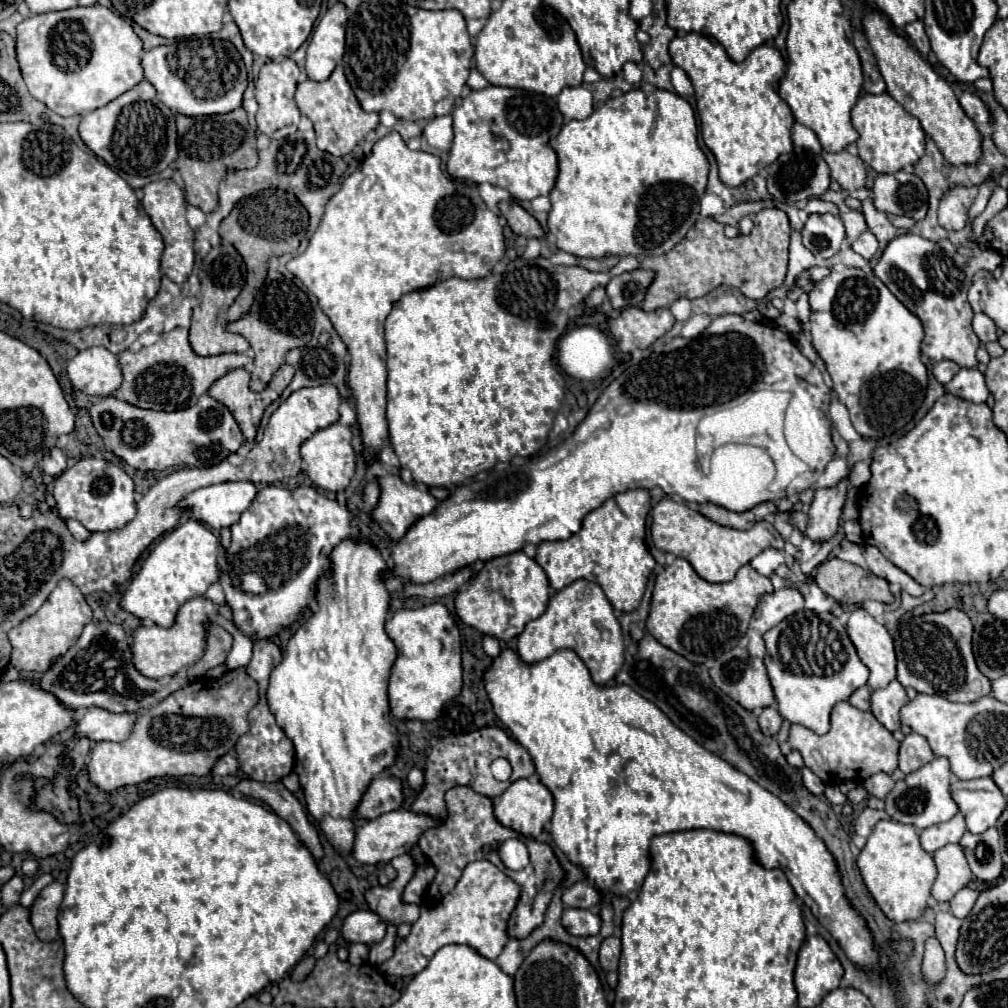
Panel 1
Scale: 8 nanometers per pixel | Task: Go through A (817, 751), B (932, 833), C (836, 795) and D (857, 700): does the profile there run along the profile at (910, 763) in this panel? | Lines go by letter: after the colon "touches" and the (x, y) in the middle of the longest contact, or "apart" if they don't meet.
A: touches (897, 755)
B: apart
C: apart
D: apart

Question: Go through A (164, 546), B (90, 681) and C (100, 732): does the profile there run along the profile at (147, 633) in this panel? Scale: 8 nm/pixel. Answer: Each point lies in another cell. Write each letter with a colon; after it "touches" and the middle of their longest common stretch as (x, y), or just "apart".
A: touches (175, 615)
B: touches (141, 673)
C: apart

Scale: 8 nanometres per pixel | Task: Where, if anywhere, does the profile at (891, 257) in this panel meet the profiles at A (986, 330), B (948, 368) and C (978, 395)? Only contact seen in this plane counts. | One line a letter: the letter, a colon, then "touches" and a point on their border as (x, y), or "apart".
A: touches (973, 329)
B: touches (949, 360)
C: touches (968, 367)

